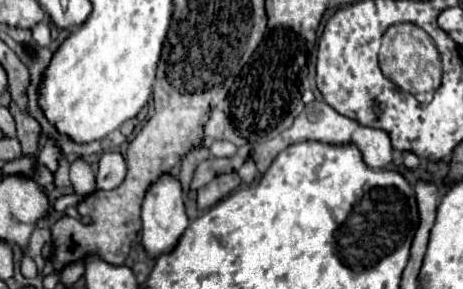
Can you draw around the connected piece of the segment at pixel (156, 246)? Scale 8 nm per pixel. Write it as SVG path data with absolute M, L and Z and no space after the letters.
M165 175L149 187L141 209L141 219L143 219L143 249L147 251L149 259L155 259L163 253L171 253L177 247L183 231L189 225L189 219L183 207L181 183L173 175Z

